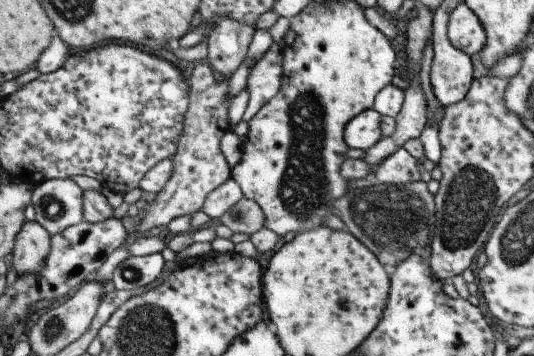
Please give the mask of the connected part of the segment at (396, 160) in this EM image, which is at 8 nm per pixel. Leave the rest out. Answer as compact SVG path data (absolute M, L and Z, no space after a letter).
M400 147L377 164L371 177L378 184L398 186L420 181L420 173L418 161Z

